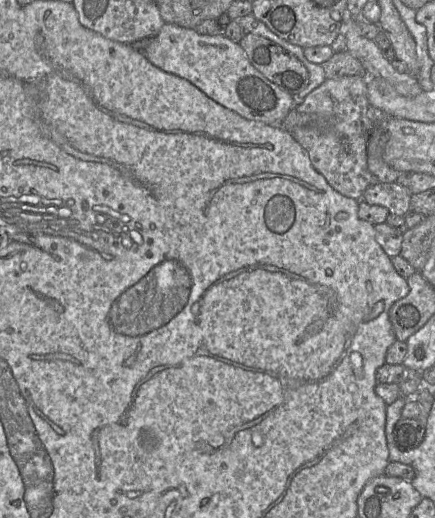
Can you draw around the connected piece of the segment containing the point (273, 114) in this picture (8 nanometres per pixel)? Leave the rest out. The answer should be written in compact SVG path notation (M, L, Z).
M165 23L147 47L146 57L156 67L188 80L209 98L246 119L281 127L287 114L297 106L293 95L255 69L239 43L223 34L203 35Z

